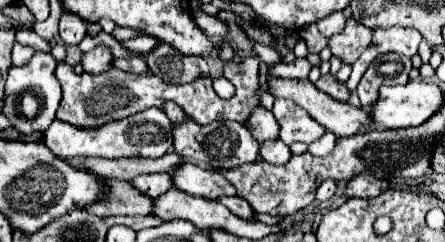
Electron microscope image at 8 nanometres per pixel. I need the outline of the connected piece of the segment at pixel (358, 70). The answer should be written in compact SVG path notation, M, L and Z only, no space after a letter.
M394 26L394 28L376 28L372 46L368 46L368 50L352 66L352 76L348 78L346 86L354 92L356 84L362 78L362 74L368 70L370 62L376 56L382 56L386 52L400 52L400 54L412 58L418 52L420 42L422 42L420 32L414 30L414 28L400 28L400 26Z

